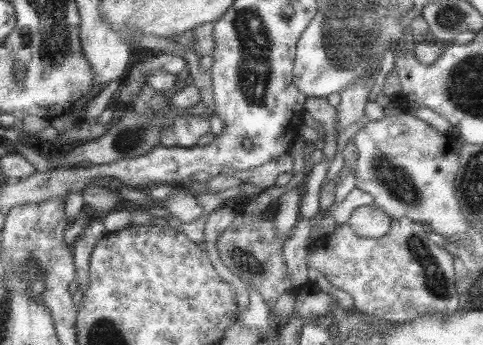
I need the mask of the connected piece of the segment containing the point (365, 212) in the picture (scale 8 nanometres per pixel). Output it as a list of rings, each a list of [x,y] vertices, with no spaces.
[[[363,205],[350,213],[346,223],[355,236],[377,240],[389,237],[392,219],[377,207]]]

